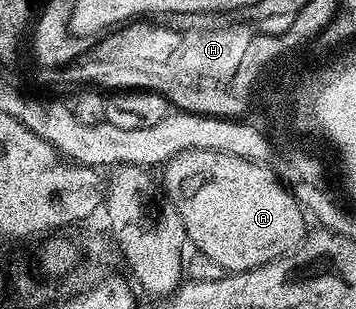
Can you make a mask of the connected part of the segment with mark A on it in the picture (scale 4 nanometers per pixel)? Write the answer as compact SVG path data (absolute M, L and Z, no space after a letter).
M184 150L165 163L163 173L164 197L183 220L186 239L192 245L194 242L201 249L198 251L220 266L222 271L250 270L282 258L284 254L294 250L307 233L306 211L287 189L286 183L268 165L223 152Z

